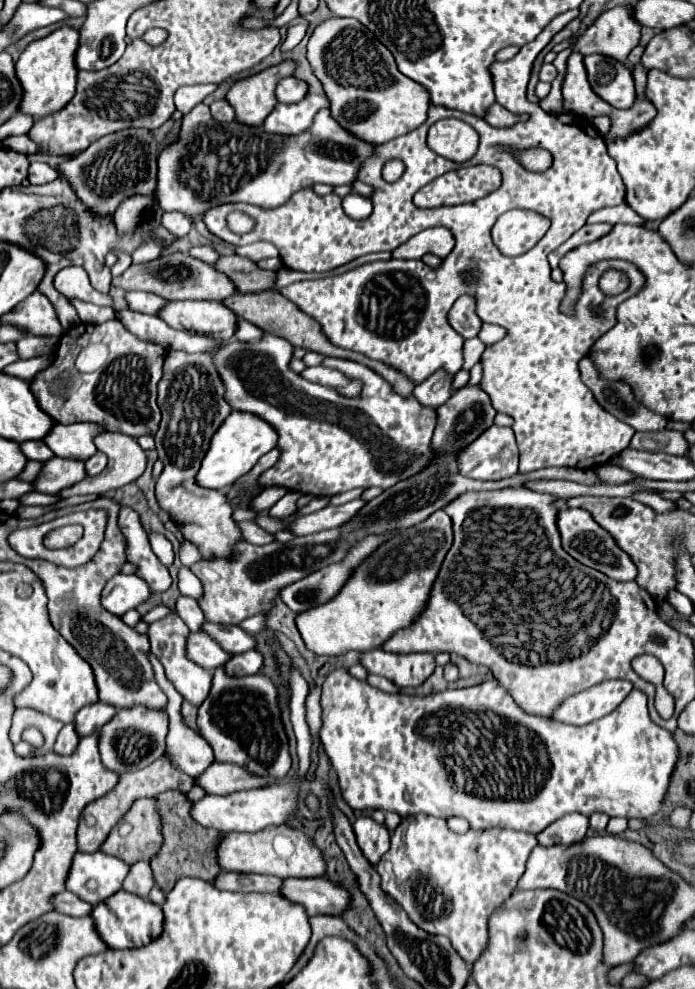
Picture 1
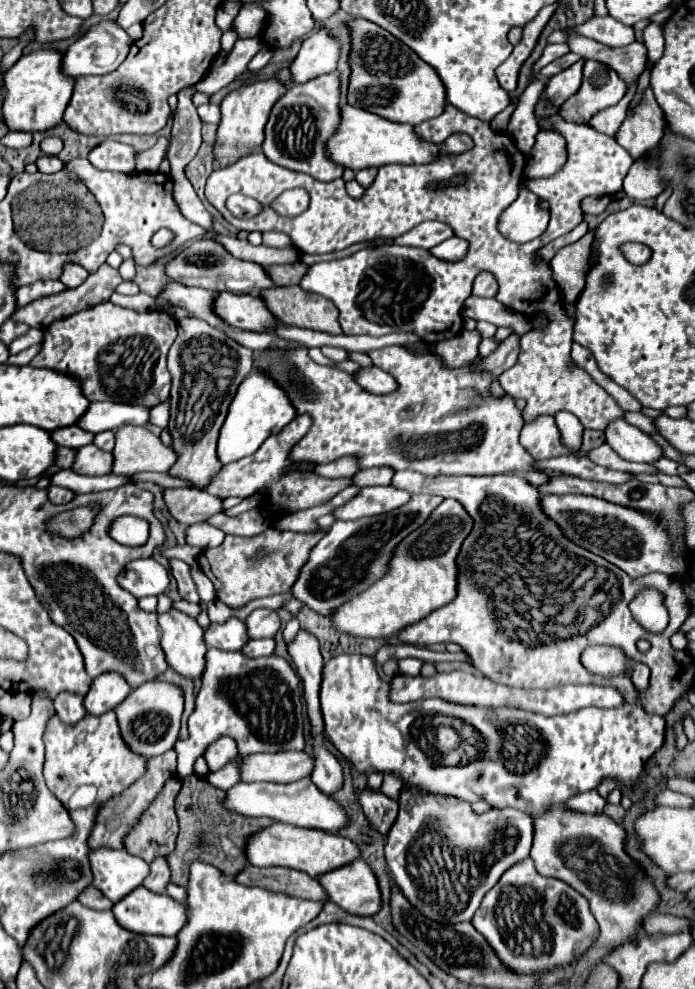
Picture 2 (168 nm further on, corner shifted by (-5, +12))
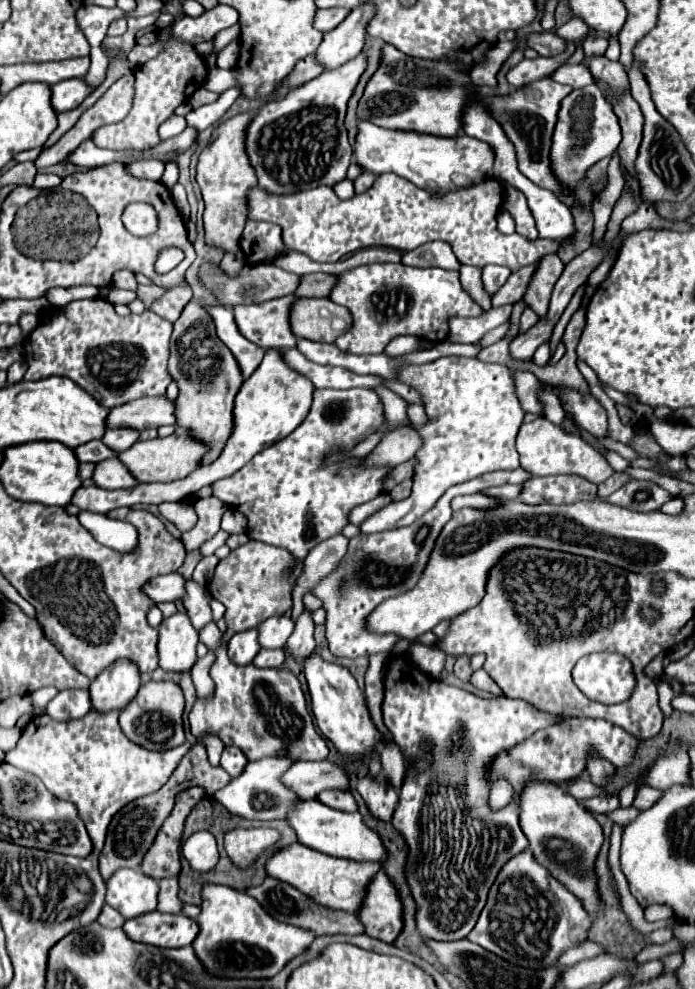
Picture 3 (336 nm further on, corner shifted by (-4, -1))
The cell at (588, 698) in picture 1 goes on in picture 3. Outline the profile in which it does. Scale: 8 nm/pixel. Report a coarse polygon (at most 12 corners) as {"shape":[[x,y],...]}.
{"shape":[[386,667],[392,825],[426,939],[464,939],[528,849],[492,755],[560,715]]}

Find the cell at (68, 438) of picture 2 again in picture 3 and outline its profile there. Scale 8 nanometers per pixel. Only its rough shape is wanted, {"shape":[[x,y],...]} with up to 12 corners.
{"shape":[[98,439],[76,447],[78,461],[98,463],[116,457]]}

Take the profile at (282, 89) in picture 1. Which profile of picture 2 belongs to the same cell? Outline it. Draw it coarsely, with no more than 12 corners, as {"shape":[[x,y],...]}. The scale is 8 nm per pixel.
{"shape":[[319,28],[289,66],[293,82],[337,68],[341,44]]}

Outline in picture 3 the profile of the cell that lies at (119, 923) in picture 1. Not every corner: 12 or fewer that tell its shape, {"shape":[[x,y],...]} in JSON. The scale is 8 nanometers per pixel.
{"shape":[[144,913],[124,923],[138,943],[184,947],[198,925],[182,913]]}

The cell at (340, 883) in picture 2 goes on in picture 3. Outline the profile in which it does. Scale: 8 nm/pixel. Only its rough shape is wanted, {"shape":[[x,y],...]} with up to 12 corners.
{"shape":[[384,871],[368,883],[356,917],[366,935],[392,943],[402,905]]}

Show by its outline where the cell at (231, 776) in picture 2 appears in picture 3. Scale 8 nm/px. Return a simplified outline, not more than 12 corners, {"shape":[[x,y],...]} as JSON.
{"shape":[[250,761],[214,795],[244,819],[284,819],[292,761]]}

